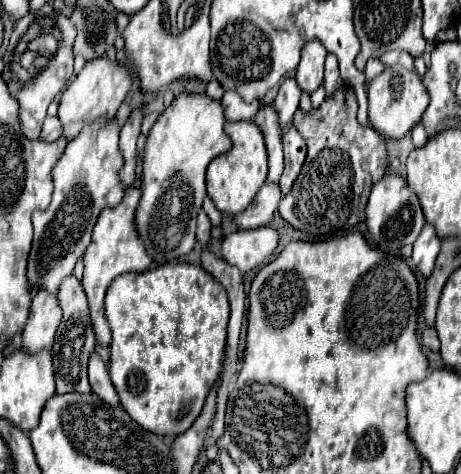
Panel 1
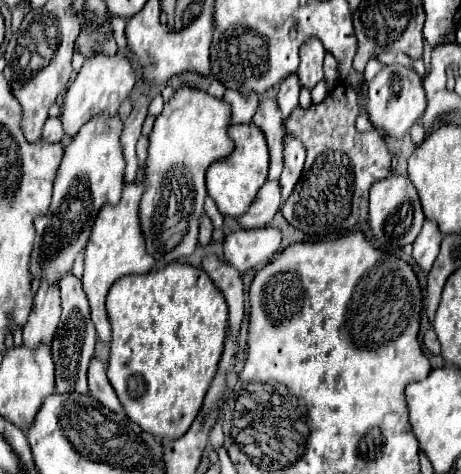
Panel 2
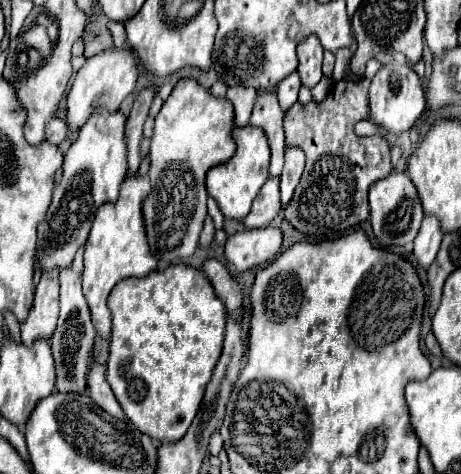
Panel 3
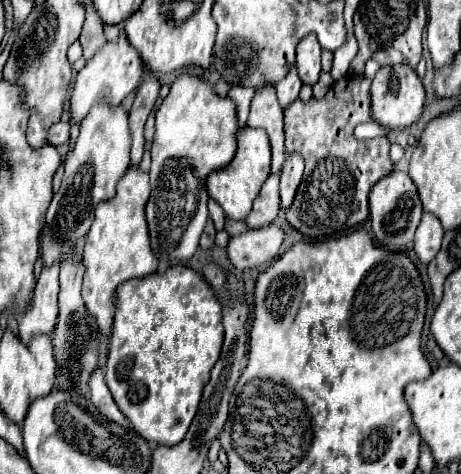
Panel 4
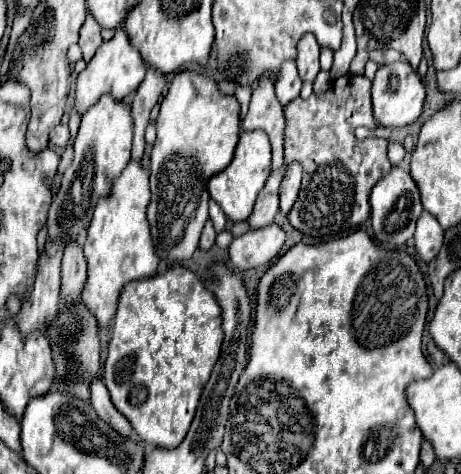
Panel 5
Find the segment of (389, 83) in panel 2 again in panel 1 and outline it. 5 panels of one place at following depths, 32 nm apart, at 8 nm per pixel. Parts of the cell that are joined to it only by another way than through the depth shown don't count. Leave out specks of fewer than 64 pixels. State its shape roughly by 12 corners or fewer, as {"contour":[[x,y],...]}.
{"contour":[[388,66],[368,86],[384,138],[420,122],[428,94],[414,70]]}

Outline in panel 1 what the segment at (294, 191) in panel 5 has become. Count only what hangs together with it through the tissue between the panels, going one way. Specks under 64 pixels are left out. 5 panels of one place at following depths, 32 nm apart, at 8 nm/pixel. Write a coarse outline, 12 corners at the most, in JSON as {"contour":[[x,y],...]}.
{"contour":[[294,128],[284,132],[282,196],[292,190],[306,158],[302,136]]}

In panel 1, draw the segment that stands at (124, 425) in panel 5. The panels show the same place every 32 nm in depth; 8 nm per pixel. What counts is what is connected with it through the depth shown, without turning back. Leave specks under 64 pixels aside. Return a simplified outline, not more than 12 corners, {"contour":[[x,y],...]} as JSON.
{"contour":[[94,352],[88,364],[92,394],[112,408],[120,408],[108,368]]}

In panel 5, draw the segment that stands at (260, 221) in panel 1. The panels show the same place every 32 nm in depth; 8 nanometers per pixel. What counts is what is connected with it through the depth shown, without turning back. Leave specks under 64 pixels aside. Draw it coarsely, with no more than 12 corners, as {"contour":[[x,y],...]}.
{"contour":[[274,170],[248,218],[252,228],[272,224],[284,178]]}

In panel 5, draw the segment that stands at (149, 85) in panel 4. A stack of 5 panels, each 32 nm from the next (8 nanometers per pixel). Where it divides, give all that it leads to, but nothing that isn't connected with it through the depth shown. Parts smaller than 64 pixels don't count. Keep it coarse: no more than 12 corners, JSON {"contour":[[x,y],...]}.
{"contour":[[156,68],[146,70],[134,102],[132,158],[144,154],[150,110],[168,86]]}

